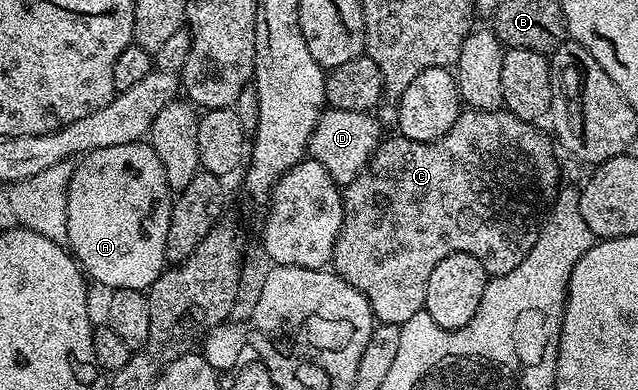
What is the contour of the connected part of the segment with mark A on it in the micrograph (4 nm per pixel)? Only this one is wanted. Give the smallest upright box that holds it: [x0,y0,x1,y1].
[67,140,175,290]

